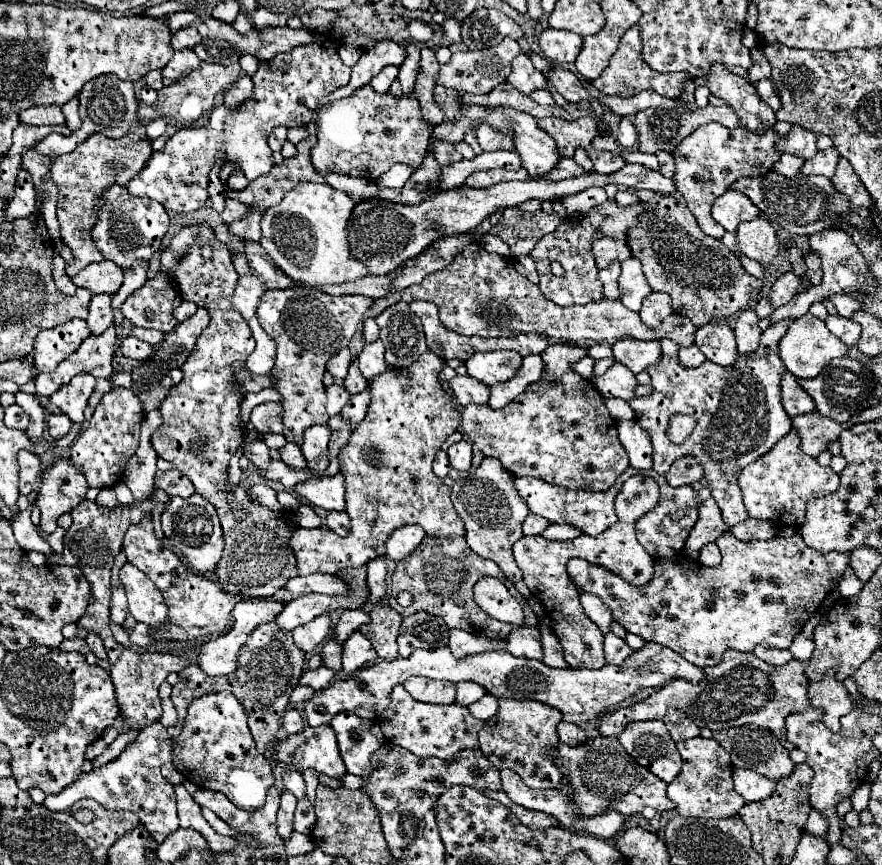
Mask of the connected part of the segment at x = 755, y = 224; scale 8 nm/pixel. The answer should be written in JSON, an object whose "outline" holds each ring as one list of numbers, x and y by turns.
{"outline":[[760,217,738,225,736,245,738,245,736,255,744,255,758,263,770,263,778,255,776,231,770,223,766,223]]}

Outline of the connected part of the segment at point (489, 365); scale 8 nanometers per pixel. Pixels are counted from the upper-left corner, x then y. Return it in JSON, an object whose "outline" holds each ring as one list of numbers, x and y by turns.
{"outline":[[514,351,474,353,464,365,470,377,482,379,486,385,492,385,494,381,512,379,516,369,522,365,522,357]]}

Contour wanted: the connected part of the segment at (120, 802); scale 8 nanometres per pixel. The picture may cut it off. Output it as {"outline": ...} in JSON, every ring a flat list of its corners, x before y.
{"outline":[[156,721,150,727,142,729,138,733,136,741,132,741,118,759,114,759,108,765,98,767,90,773,82,773,82,777,78,777,78,781,68,785,62,793,46,797,44,807,52,809,52,811,66,811,76,801,80,801,84,797,92,797,106,809,112,809,112,811,126,809,126,811,136,813,140,817,140,823,146,827,146,831,152,833,150,837,156,843,162,843,172,831,178,829,178,821,180,821,178,813,176,813,174,787,160,773,162,763,172,761,172,749,174,749,172,737,166,735,162,723]]}

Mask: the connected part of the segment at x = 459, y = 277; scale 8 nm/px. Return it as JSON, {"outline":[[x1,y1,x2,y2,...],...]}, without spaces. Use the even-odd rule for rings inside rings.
{"outline":[[476,243,466,245,466,249,462,249,462,253,458,253,448,267,426,275,422,283,402,291,402,301,410,303,414,299,436,303,440,307,440,319,448,329,478,337,514,337,518,333,530,331,564,343,586,339,613,343,624,338,649,341,668,337,680,347,690,347,694,345,696,333,696,325,678,313,666,317,658,329,650,329,642,323,640,315,626,309,620,299,600,299,588,305,558,307,554,301,544,297,538,285,514,269,514,259,488,253,482,245]]}

